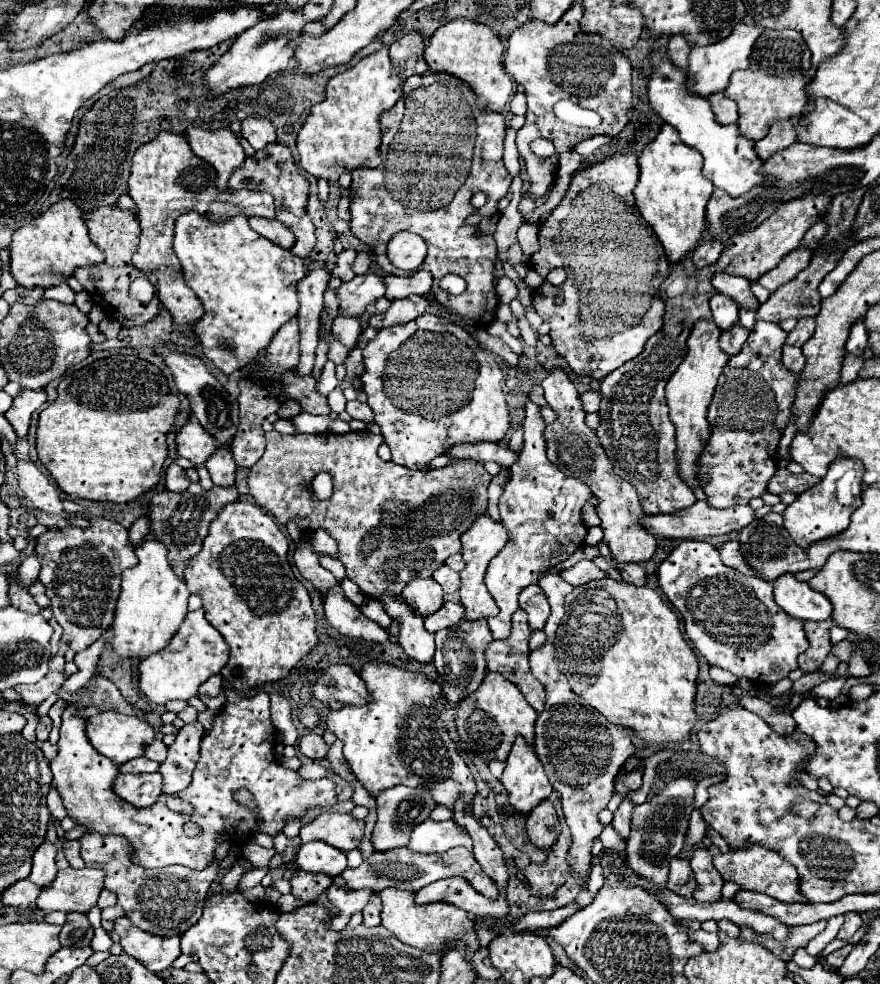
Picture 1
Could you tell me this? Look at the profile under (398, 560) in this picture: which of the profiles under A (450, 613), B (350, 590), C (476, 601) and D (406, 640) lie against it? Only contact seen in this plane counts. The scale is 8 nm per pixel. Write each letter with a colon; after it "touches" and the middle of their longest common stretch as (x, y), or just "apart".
A: apart
B: touches (357, 586)
C: touches (467, 530)
D: touches (390, 596)

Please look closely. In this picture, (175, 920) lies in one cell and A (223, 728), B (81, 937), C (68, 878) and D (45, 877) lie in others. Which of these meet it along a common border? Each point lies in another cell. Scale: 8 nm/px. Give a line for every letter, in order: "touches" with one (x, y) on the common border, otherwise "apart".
A: touches (145, 866)
B: apart
C: touches (102, 870)
D: apart

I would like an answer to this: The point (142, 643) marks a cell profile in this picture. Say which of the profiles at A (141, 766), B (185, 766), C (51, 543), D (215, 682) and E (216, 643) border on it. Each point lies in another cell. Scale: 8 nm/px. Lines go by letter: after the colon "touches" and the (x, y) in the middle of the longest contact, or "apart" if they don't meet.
A: apart
B: apart
C: touches (119, 586)
D: apart
E: touches (169, 642)

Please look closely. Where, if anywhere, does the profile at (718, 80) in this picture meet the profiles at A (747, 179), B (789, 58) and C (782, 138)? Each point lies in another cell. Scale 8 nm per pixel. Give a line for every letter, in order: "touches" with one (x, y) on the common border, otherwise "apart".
A: touches (689, 90)
B: touches (748, 61)
C: apart

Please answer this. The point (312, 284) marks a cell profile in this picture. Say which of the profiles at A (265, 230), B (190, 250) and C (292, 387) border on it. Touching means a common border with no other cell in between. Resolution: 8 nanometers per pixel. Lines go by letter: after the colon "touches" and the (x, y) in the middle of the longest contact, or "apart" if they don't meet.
A: apart
B: touches (297, 294)
C: touches (300, 375)

